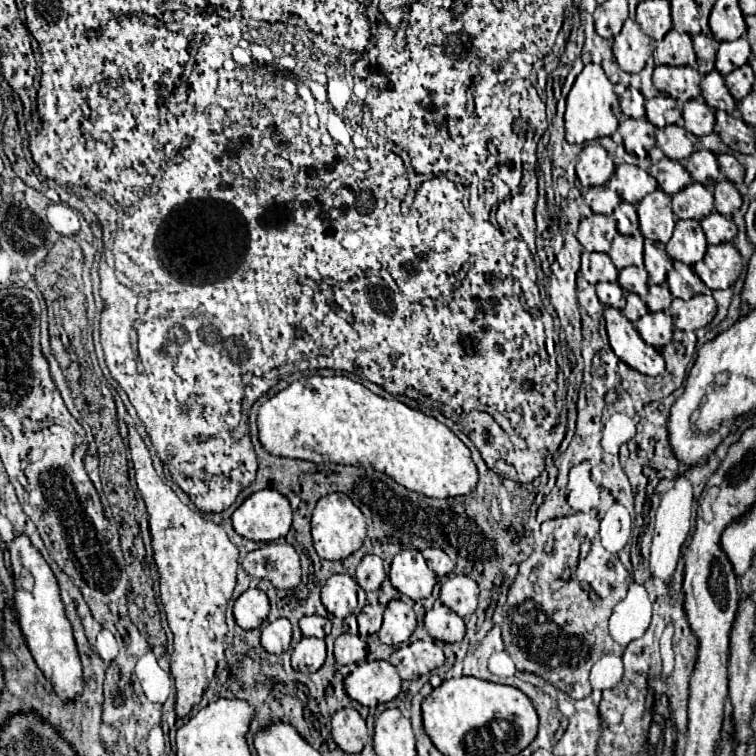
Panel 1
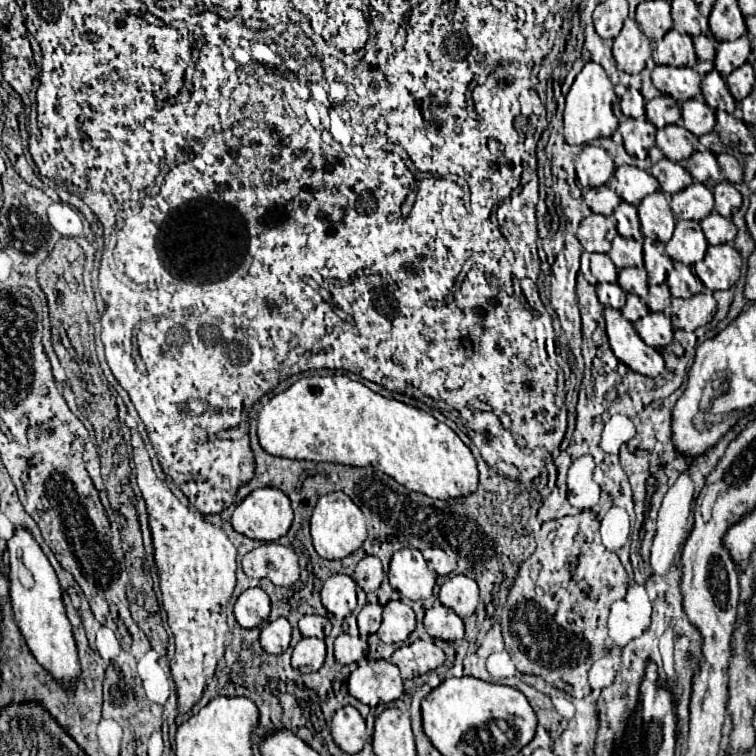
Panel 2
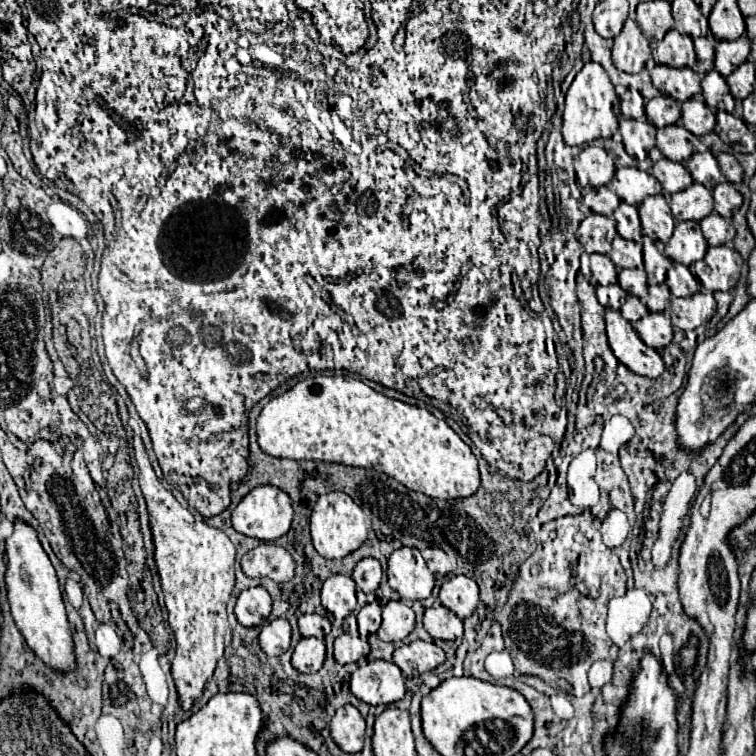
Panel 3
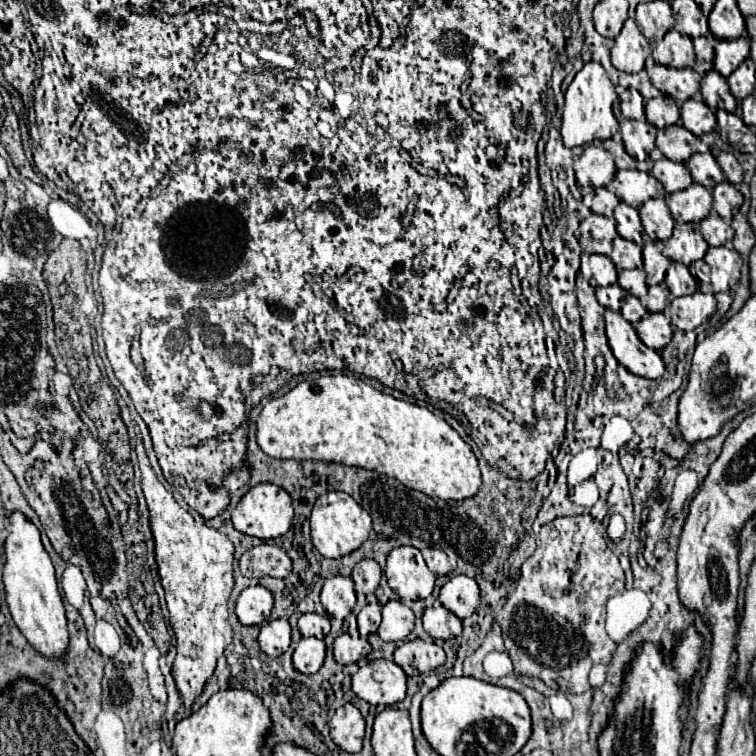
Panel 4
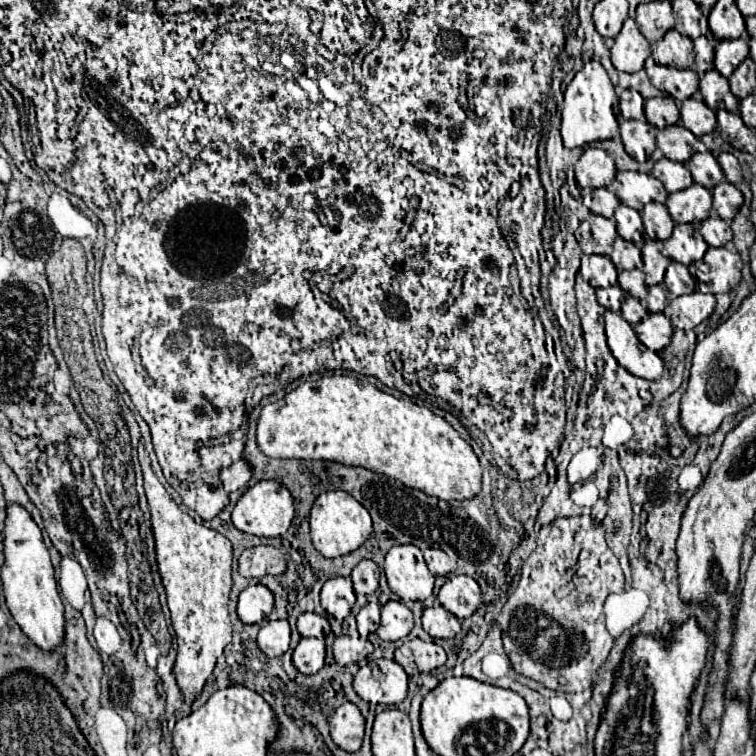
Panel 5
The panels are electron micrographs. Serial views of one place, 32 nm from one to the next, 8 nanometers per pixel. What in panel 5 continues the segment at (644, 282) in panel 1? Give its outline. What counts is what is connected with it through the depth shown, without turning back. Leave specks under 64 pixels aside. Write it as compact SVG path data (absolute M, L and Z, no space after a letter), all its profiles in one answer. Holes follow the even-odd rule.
M628 270L618 274L618 284L624 292L644 302L646 298L646 284L644 284L644 272L642 270Z

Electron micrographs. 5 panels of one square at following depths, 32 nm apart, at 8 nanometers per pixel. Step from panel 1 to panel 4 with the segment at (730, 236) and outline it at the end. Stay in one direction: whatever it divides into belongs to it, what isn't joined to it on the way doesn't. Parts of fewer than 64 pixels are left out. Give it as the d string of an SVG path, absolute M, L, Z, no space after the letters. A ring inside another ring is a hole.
M710 214L700 222L702 236L710 246L724 246L734 238L734 230L730 224L726 224L718 214Z

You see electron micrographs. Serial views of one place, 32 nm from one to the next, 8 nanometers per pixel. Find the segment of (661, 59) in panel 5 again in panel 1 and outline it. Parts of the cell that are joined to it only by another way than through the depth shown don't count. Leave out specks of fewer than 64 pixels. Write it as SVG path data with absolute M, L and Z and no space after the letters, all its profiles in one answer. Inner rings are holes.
M670 30L662 42L656 44L654 62L668 64L668 66L690 66L697 69L698 62L691 36Z

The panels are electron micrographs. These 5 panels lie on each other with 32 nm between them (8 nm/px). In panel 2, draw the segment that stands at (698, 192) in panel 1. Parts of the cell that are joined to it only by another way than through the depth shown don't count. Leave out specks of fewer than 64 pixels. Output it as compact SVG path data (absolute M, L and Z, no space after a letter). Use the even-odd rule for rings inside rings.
M694 182L682 192L672 194L670 208L676 220L698 220L700 222L714 210L714 198L712 198L712 192L704 184Z

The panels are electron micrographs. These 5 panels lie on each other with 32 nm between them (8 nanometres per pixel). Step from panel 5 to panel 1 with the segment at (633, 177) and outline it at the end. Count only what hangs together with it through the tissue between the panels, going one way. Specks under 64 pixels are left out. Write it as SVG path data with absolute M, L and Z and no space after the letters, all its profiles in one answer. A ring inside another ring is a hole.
M622 164L608 180L608 186L616 190L624 202L638 204L646 194L658 188L658 182L646 170L632 164Z

